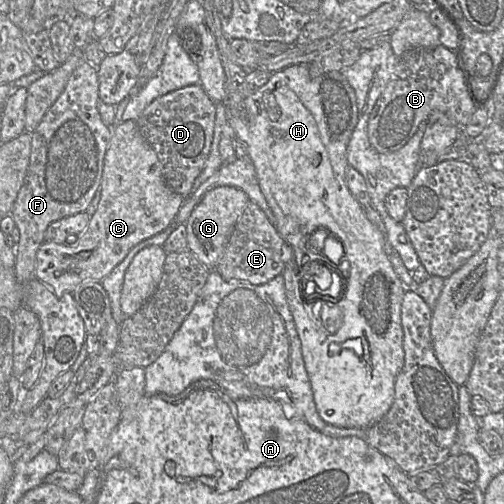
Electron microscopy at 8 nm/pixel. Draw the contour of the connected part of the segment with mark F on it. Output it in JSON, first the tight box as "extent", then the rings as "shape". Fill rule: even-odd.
{"extent":[11,56,112,284],"shape":[[[83,56],[64,91],[30,133],[29,164],[11,210],[20,232],[13,270],[21,284],[36,278],[36,253],[45,241],[47,227],[64,217],[86,212],[100,188],[104,157],[112,131],[100,116],[99,101],[96,68]]]}

